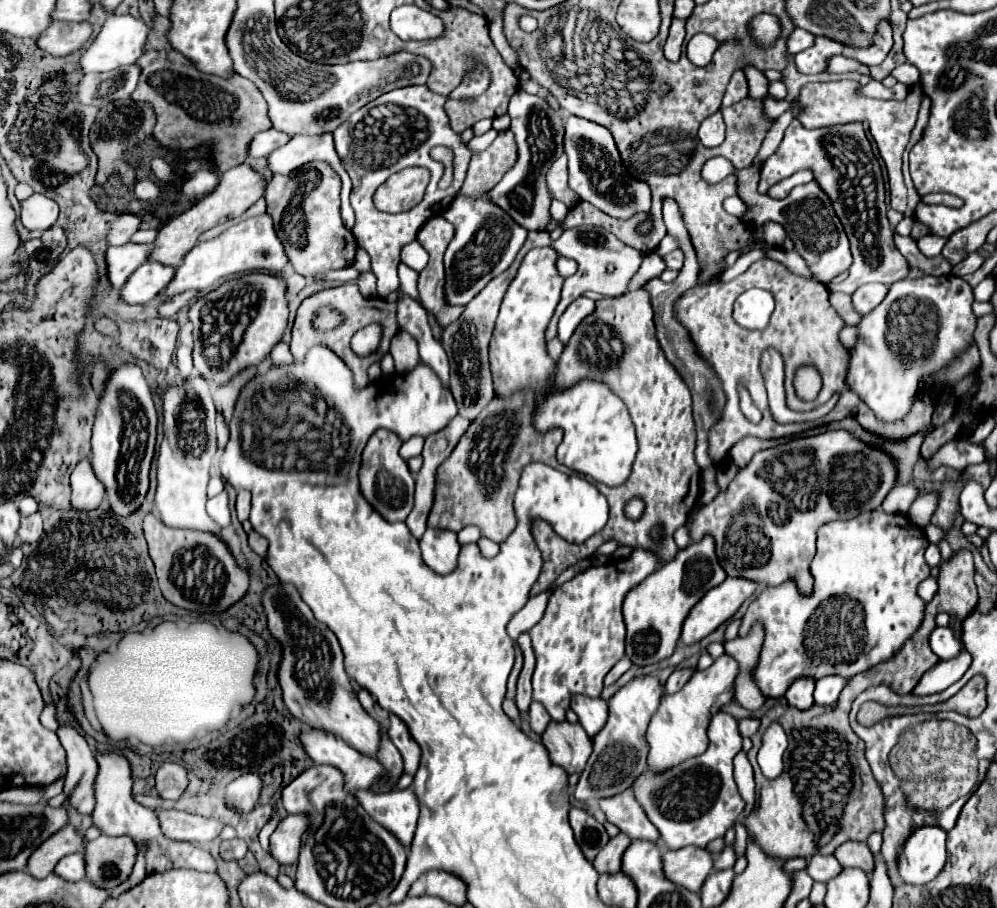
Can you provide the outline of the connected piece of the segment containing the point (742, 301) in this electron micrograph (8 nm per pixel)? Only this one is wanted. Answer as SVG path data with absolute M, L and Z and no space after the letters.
M749 289L735 301L733 317L743 327L767 327L775 309L775 299L765 289Z

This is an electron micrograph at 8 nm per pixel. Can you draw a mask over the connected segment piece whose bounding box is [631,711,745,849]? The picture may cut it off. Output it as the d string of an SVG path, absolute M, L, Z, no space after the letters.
M719 711L709 723L709 749L693 759L675 765L665 773L645 771L633 783L633 795L643 807L649 821L659 829L663 843L669 849L681 849L687 845L705 847L741 817L743 799L733 779L733 757L743 749L743 737L735 717Z

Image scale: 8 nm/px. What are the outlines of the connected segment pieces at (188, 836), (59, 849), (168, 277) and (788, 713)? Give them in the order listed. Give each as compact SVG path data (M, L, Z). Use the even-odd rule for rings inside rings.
M157 811L161 831L165 837L175 841L189 843L209 843L219 837L223 831L223 823L215 819L205 819L199 815L191 815L185 811Z
M67 825L59 833L55 833L51 839L47 839L39 849L35 849L35 853L29 857L27 871L33 877L43 879L53 873L53 869L61 857L83 851L83 849L85 849L83 833L77 831L73 825Z
M157 261L143 263L129 277L127 285L121 289L121 295L131 305L151 303L157 299L157 293L161 293L161 289L165 289L165 285L169 285L169 281L173 281L173 273L175 273L175 269L169 265L161 265Z
M959 551L953 555L953 559L949 563L941 563L941 573L939 573L939 591L935 593L935 597L927 603L925 609L925 619L921 623L921 629L911 637L911 641L905 643L905 647L891 657L885 663L875 665L873 669L855 675L841 691L839 701L829 707L829 709L819 709L817 705L813 705L807 711L799 711L795 707L789 705L775 705L771 711L767 711L767 715L761 719L761 727L755 733L755 741L753 741L753 749L747 753L753 771L755 771L755 795L757 795L757 805L753 809L753 813L749 815L749 819L743 821L743 825L747 827L747 831L755 837L755 841L761 845L761 849L767 855L773 857L813 857L813 855L833 855L837 845L845 843L845 841L867 841L869 833L875 831L883 831L883 795L881 789L877 785L877 781L873 779L871 767L865 759L865 743L853 733L851 725L849 725L849 709L851 703L855 701L855 697L865 691L871 685L889 685L891 689L895 689L897 693L909 693L915 689L917 681L923 677L925 671L929 671L933 665L937 665L939 657L929 649L929 633L937 627L935 625L935 617L939 611L947 611L950 616L957 617L963 621L969 614L971 614L977 606L977 586L973 581L975 575L975 567L972 553L969 551ZM769 723L781 723L783 729L787 731L789 737L789 749L785 755L785 771L769 781L757 765L757 751L759 751L759 741L763 731L769 727Z

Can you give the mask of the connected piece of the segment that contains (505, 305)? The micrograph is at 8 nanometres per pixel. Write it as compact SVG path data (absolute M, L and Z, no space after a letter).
M551 247L531 249L505 293L489 343L495 395L505 397L519 391L531 391L535 397L535 431L547 433L555 427L565 431L557 448L557 452L561 452L559 463L577 473L589 475L599 483L617 487L625 477L629 477L637 453L635 427L625 403L607 385L593 379L579 381L573 387L559 387L555 383L557 363L547 353L545 329L561 301L563 287L563 277L557 271L557 257L559 255Z

